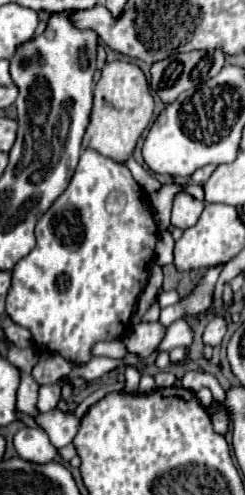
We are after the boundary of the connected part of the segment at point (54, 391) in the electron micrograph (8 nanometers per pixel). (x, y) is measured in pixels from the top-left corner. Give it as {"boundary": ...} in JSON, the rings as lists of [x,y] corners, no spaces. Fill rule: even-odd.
{"boundary":[[[59,383],[43,385],[43,387],[39,389],[39,401],[37,401],[37,407],[39,407],[39,411],[53,409],[53,407],[57,405],[59,399],[61,399],[61,385],[59,385]]]}

